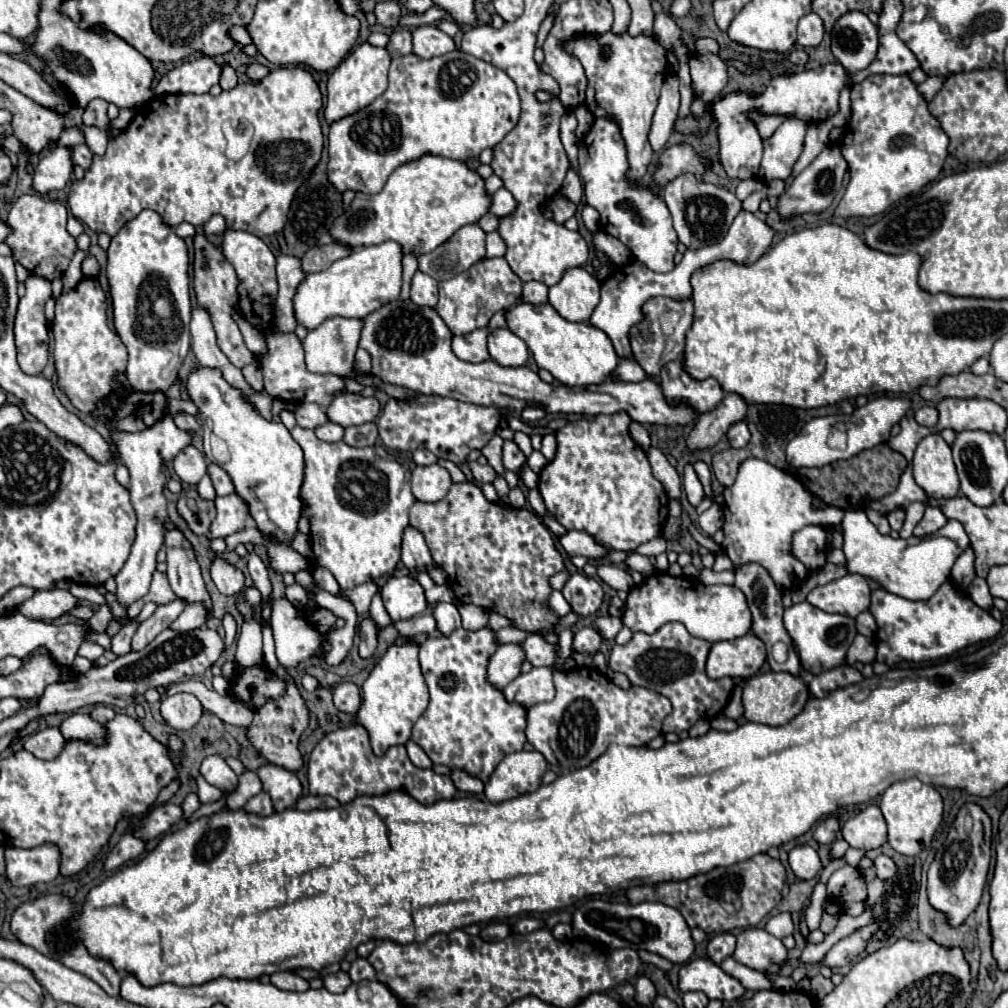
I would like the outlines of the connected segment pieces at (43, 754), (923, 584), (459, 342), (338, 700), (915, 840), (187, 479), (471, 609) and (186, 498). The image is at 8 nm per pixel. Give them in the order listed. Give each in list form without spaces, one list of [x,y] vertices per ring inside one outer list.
[[[51,727],[51,729],[43,729],[29,735],[23,747],[39,759],[55,759],[65,747],[65,739],[59,729]]]
[[[863,509],[847,511],[843,519],[843,553],[847,557],[849,573],[859,573],[863,577],[875,579],[883,589],[901,595],[911,601],[929,599],[945,579],[951,577],[951,567],[955,565],[961,551],[969,545],[969,537],[959,521],[947,521],[943,529],[923,539],[893,539],[891,535],[881,535],[875,525],[867,519]]]
[[[489,327],[473,331],[473,335],[465,337],[453,337],[453,351],[459,359],[469,361],[469,363],[483,363],[489,359],[487,351],[487,335]]]
[[[341,683],[333,691],[335,707],[343,713],[355,713],[361,705],[361,693],[355,683]]]
[[[915,777],[891,783],[881,795],[879,807],[889,827],[889,845],[901,855],[921,853],[933,841],[933,835],[943,819],[943,799],[939,791]]]
[[[185,447],[173,461],[175,473],[181,477],[183,483],[197,485],[199,479],[207,473],[205,457],[195,447]]]
[[[459,605],[459,613],[461,613],[461,619],[463,619],[463,627],[467,631],[477,631],[481,627],[487,625],[487,611],[481,609],[481,607],[475,607],[475,605]]]
[[[195,489],[185,491],[177,503],[179,515],[187,521],[193,533],[209,535],[209,525],[215,517],[215,505],[213,501],[203,501]]]

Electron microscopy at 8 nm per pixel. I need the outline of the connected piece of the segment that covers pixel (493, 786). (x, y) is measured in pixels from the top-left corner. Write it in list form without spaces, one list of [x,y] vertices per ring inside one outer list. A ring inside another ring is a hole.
[[[517,751],[505,755],[489,781],[485,783],[485,797],[491,803],[515,799],[537,791],[547,771],[547,761],[539,751]]]

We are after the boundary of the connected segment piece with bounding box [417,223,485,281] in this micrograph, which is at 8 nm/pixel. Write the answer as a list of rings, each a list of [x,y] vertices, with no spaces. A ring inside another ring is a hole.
[[[473,223],[473,225],[465,225],[465,227],[457,229],[451,239],[447,239],[435,251],[419,255],[417,261],[419,261],[419,269],[423,273],[431,275],[435,281],[445,281],[445,279],[451,279],[453,275],[459,275],[461,271],[467,271],[483,255],[485,255],[485,233],[483,233],[483,229],[479,225]]]

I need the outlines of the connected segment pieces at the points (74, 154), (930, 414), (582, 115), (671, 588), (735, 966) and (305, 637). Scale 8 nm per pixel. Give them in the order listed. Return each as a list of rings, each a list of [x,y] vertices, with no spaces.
[[[87,143],[73,145],[73,147],[69,147],[69,151],[71,151],[71,159],[73,159],[73,163],[75,163],[75,165],[81,165],[83,169],[85,169],[85,167],[89,167],[93,153],[89,151]]]
[[[921,407],[919,411],[915,411],[913,413],[913,417],[917,419],[917,423],[919,425],[925,425],[925,427],[933,427],[933,425],[937,425],[937,419],[939,419],[939,413],[937,413],[937,409],[935,407]]]
[[[584,104],[577,106],[573,110],[573,113],[575,114],[578,121],[578,126],[575,132],[576,137],[581,140],[588,133],[591,125],[593,125],[594,116]]]
[[[653,573],[643,581],[643,585],[629,591],[621,621],[633,633],[653,633],[669,621],[679,621],[693,637],[705,639],[709,643],[737,639],[751,629],[751,615],[745,595],[735,585],[705,585],[685,575],[671,577],[667,573]]]
[[[733,957],[725,959],[725,961],[721,963],[721,969],[723,969],[727,975],[735,977],[745,989],[751,989],[751,991],[771,989],[771,983],[769,983],[769,979],[765,977],[765,973],[755,971],[755,969],[749,969],[749,967],[737,963]]]
[[[287,597],[273,599],[271,609],[271,625],[279,663],[285,667],[295,667],[303,659],[317,657],[323,635],[305,623],[301,613],[287,601]]]

